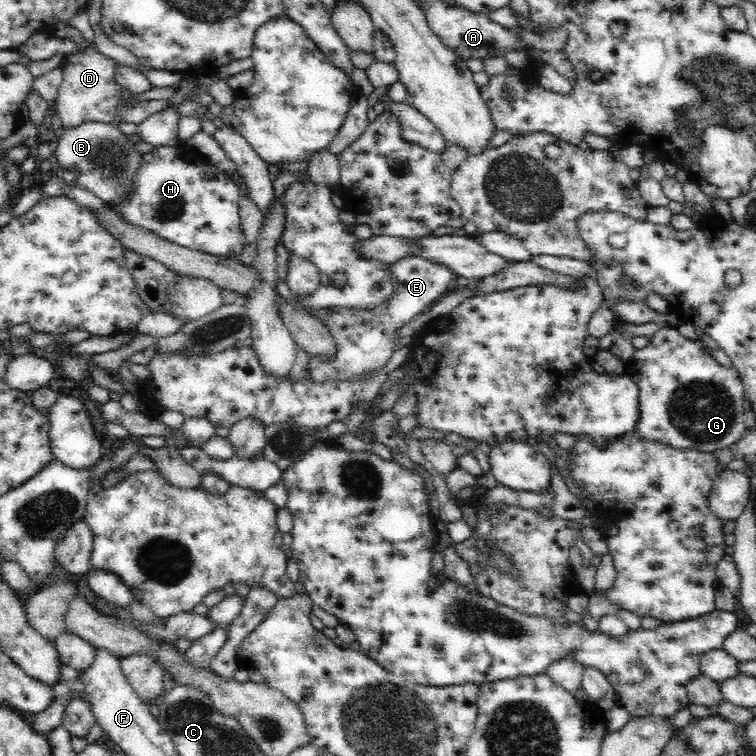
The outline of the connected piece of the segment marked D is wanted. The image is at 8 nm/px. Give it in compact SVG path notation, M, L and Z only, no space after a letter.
M66 28L65 38L77 46L77 51L64 56L63 79L54 100L62 124L75 127L83 122L115 122L121 103L120 94L125 90L116 83L117 61L98 51L96 43L86 40L78 28Z

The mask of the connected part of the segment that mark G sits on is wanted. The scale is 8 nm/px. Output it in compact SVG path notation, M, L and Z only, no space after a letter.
M664 327L652 335L650 343L642 349L634 349L632 356L625 362L625 372L640 388L641 418L635 432L658 440L667 446L714 452L738 443L746 434L744 424L745 409L742 396L745 389L738 377L738 372L724 368L714 359L702 338L688 339L677 328Z

